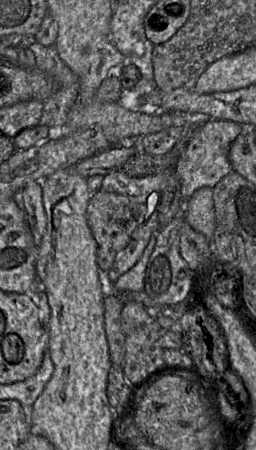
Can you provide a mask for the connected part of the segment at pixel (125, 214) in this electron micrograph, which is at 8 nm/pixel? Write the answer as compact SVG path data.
M101 189L93 193L90 199L87 208L87 220L98 244L98 267L103 274L107 274L113 267L117 255L129 244L132 234L136 229L143 226L144 220L141 215L139 215L138 221L135 220L130 197Z

